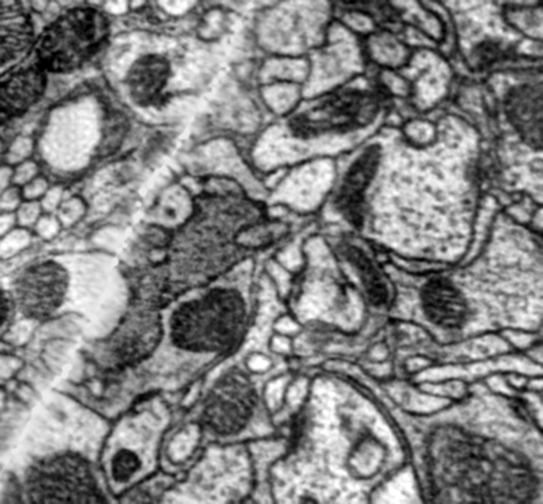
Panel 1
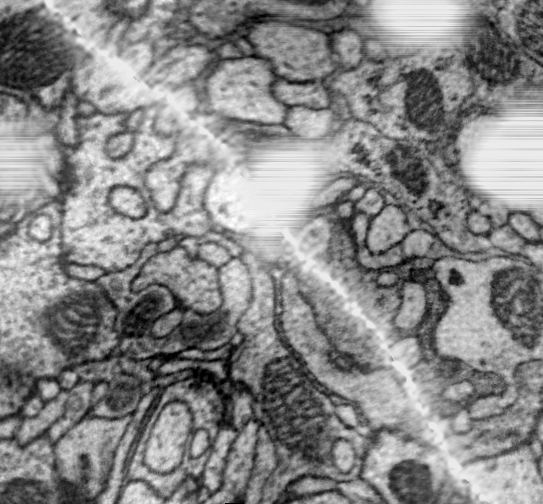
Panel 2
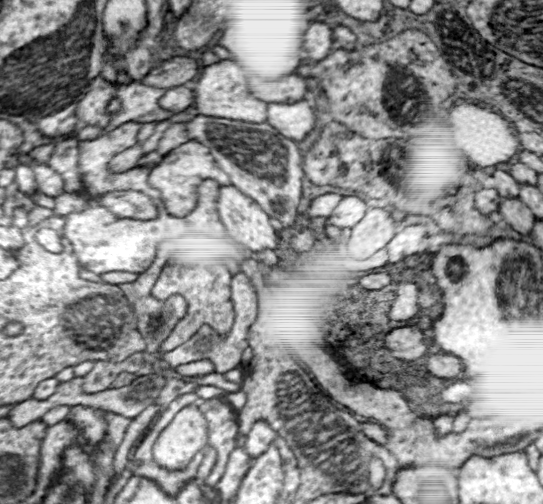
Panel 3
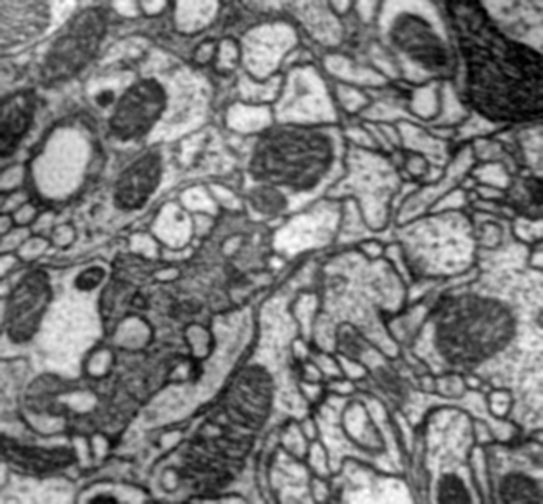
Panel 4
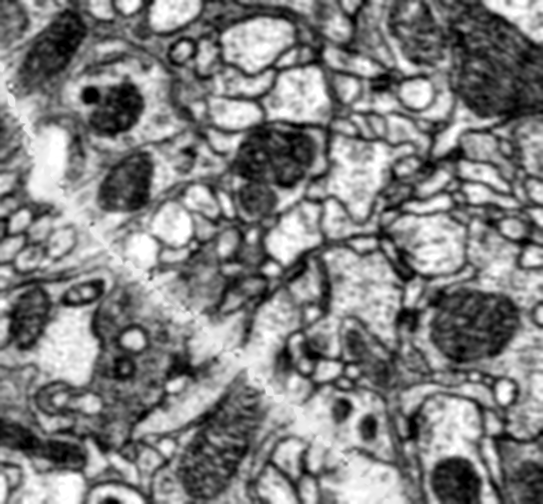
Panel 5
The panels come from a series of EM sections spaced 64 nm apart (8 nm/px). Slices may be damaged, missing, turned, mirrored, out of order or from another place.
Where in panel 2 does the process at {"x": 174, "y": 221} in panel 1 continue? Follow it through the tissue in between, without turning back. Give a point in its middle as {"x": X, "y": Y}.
{"x": 394, "y": 258}

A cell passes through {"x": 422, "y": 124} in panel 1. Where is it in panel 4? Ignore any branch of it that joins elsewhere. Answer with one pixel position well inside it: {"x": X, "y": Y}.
{"x": 416, "y": 165}

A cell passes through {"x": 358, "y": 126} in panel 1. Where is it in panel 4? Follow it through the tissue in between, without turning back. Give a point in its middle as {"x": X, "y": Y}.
{"x": 286, "y": 169}

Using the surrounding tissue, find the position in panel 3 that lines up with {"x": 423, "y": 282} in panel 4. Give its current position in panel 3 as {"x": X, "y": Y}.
{"x": 134, "y": 279}

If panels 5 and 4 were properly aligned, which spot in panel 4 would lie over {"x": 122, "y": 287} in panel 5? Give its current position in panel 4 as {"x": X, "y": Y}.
{"x": 117, "y": 280}

